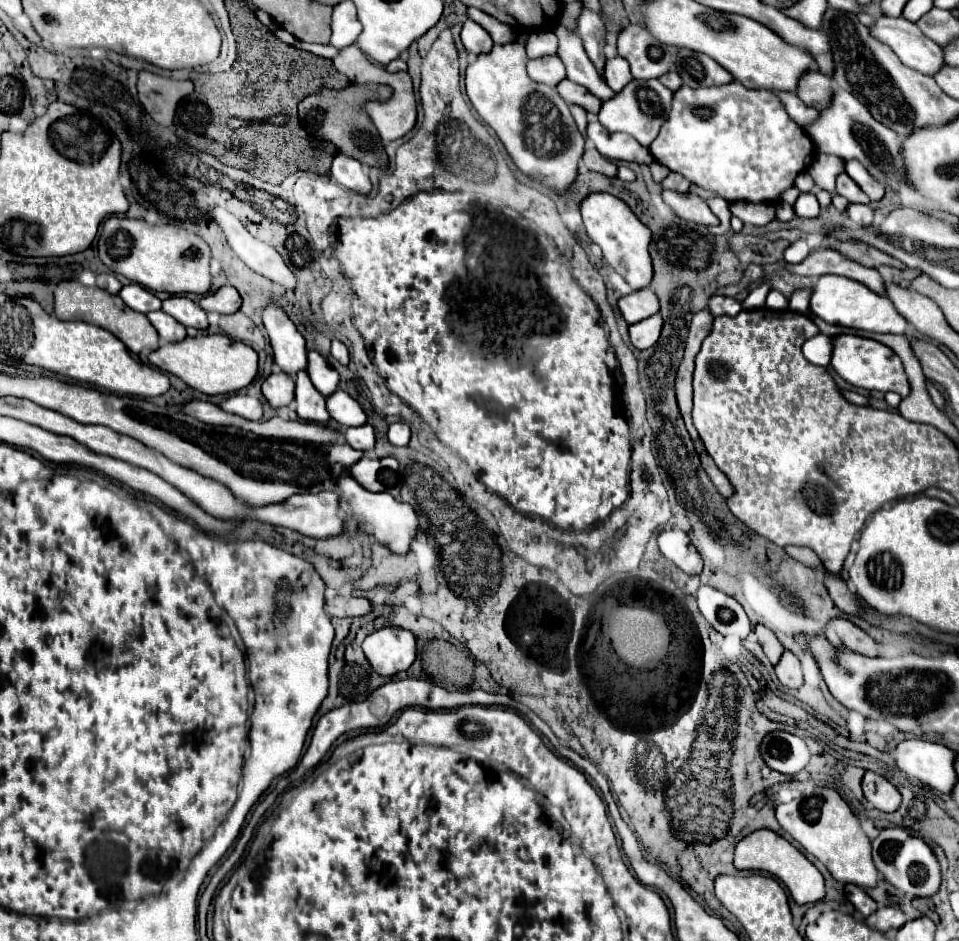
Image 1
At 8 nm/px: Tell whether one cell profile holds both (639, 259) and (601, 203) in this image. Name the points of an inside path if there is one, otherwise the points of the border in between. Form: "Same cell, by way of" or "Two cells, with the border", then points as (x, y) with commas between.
Same cell, by way of (639, 243)

